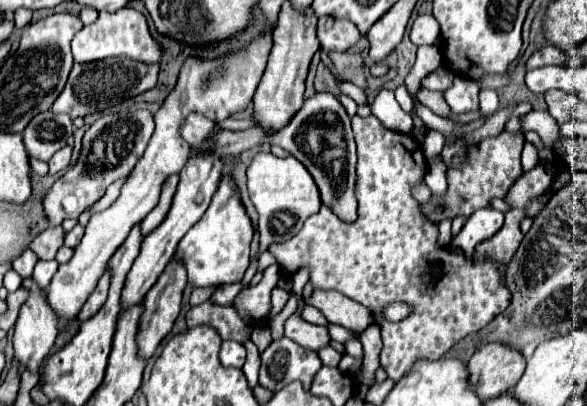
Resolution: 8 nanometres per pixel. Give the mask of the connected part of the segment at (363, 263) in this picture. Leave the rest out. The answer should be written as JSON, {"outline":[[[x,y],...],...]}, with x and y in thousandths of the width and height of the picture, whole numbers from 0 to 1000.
{"outline":[[[605,281],[598,305],[608,350],[608,542],[584,547],[560,507],[547,507],[547,517],[523,537],[516,562],[499,586],[458,606],[458,621],[486,680],[496,680],[513,660],[526,660],[526,695],[533,714],[574,714],[625,754],[629,764],[656,764],[666,744],[687,744],[700,754],[700,773],[680,793],[659,793],[656,783],[646,783],[652,833],[649,901],[659,911],[663,931],[676,941],[687,931],[687,921],[693,921],[693,911],[700,911],[700,901],[707,901],[710,887],[748,887],[796,823],[830,803],[867,754],[867,714],[836,645],[806,645],[768,606],[748,606],[748,562],[721,537],[721,517],[714,517],[714,498],[700,473],[707,458],[724,448],[727,429],[724,379],[710,340],[656,315],[635,281],[625,291]]]}

